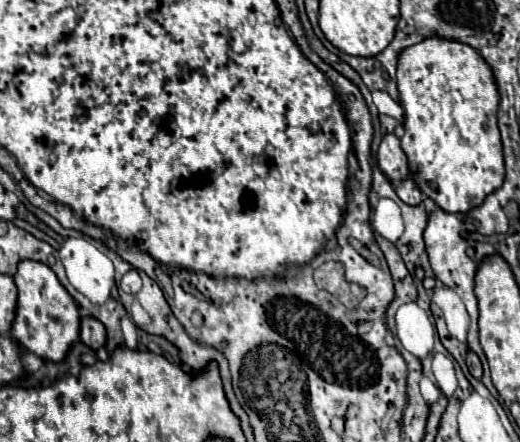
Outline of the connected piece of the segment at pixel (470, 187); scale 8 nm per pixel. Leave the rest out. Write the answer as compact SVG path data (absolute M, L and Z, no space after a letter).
M430 37L424 39L418 45L412 45L408 49L402 51L400 59L398 59L398 91L400 91L400 105L404 109L404 137L402 137L402 149L408 157L408 165L410 165L410 179L418 185L418 189L430 197L442 211L446 213L468 213L470 209L476 209L478 205L482 205L482 201L494 193L496 189L502 187L504 183L504 155L502 155L502 141L500 141L500 131L496 125L496 111L498 111L498 89L492 77L492 71L488 69L486 61L480 57L478 51L474 51L468 45L462 45L458 41L446 41L446 39L438 39L438 37Z

